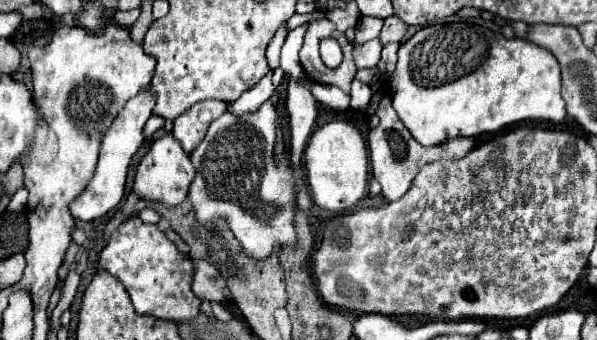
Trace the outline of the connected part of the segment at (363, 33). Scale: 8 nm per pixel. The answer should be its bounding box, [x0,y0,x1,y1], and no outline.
[356,17,382,45]

